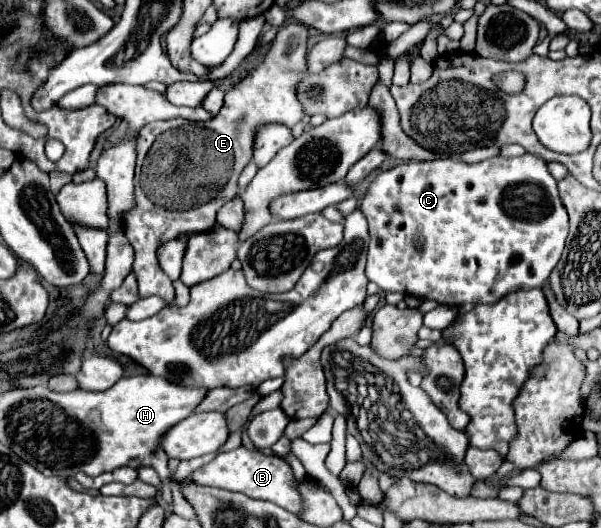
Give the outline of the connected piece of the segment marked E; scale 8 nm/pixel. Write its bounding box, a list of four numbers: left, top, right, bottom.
[124,22,308,302]

